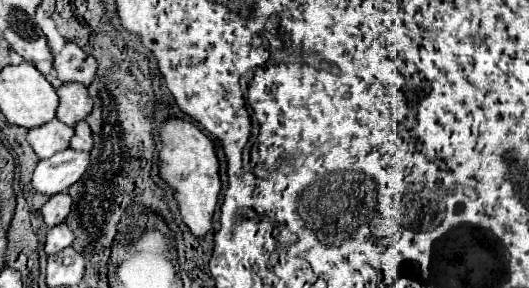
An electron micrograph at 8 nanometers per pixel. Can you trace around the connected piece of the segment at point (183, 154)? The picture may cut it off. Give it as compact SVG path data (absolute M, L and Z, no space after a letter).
M166 118L160 124L160 142L162 148L158 152L158 174L174 190L182 222L192 230L194 236L204 236L210 230L210 220L222 188L214 146L206 134L182 118Z

